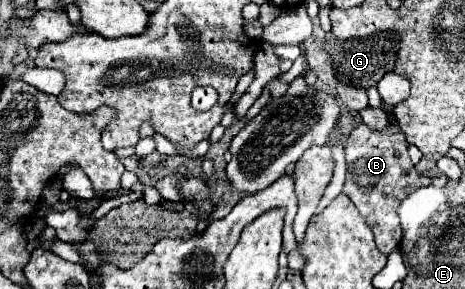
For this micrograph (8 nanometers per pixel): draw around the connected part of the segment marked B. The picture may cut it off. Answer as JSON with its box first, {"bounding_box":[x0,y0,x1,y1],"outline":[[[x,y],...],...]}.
{"bounding_box":[343,123,431,255],"outline":[[[363,123],[353,129],[345,141],[347,157],[347,179],[343,193],[355,203],[365,223],[373,229],[375,243],[383,255],[391,255],[401,241],[401,227],[397,207],[417,187],[429,185],[431,179],[419,175],[407,155],[407,141],[401,133],[387,129],[387,133],[371,133]]]}

